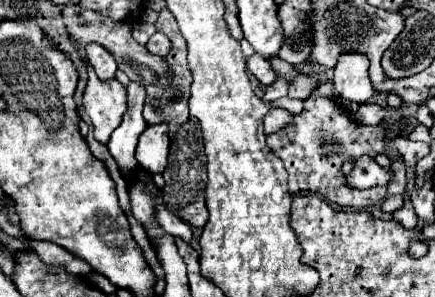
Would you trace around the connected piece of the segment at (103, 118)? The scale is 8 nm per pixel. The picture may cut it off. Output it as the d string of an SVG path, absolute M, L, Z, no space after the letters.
M89 67L89 83L83 95L83 107L95 127L95 139L107 145L111 133L121 125L127 111L125 87L117 79L99 81L93 67Z

